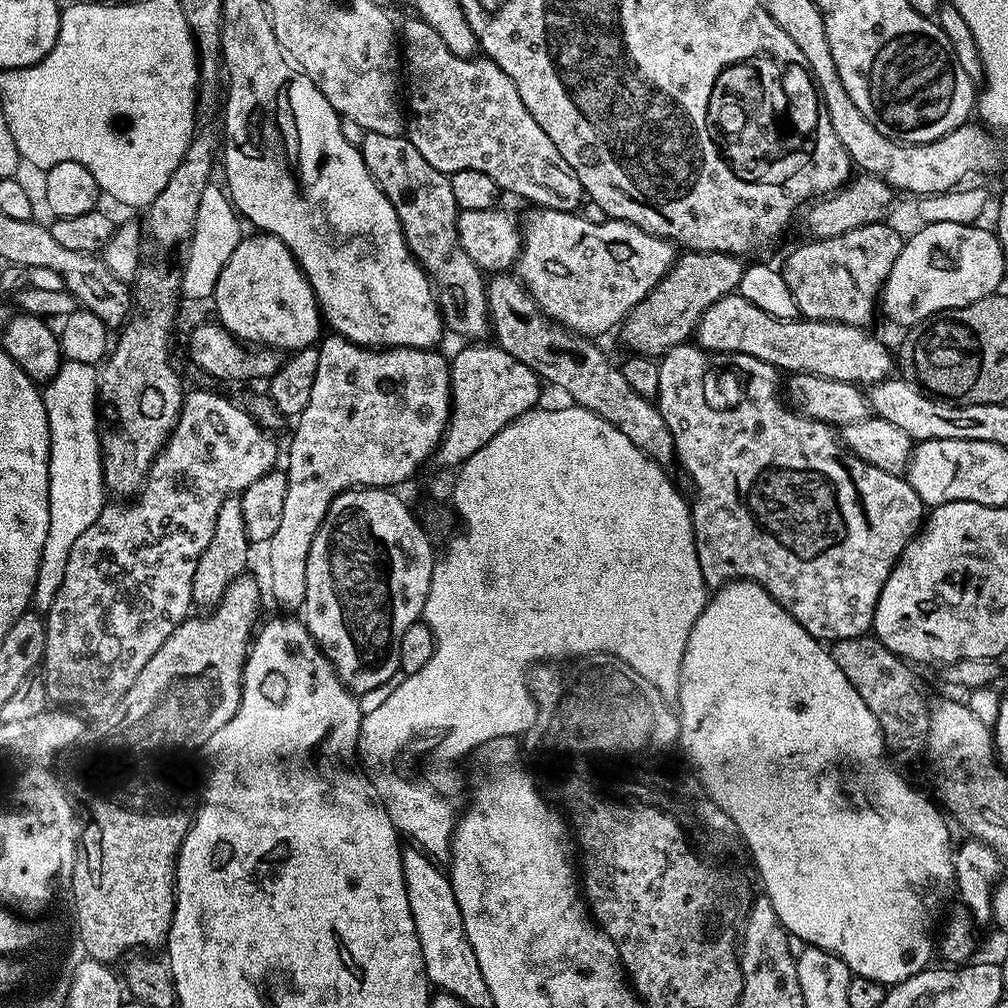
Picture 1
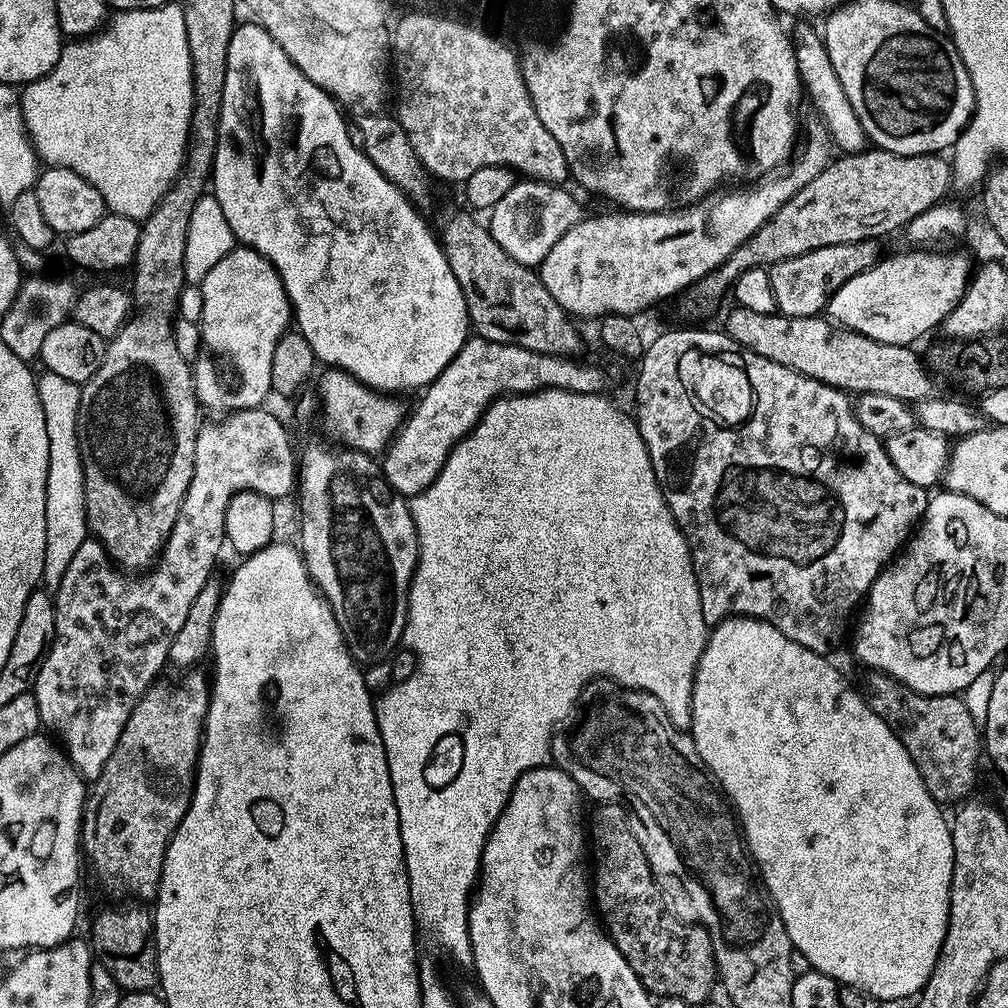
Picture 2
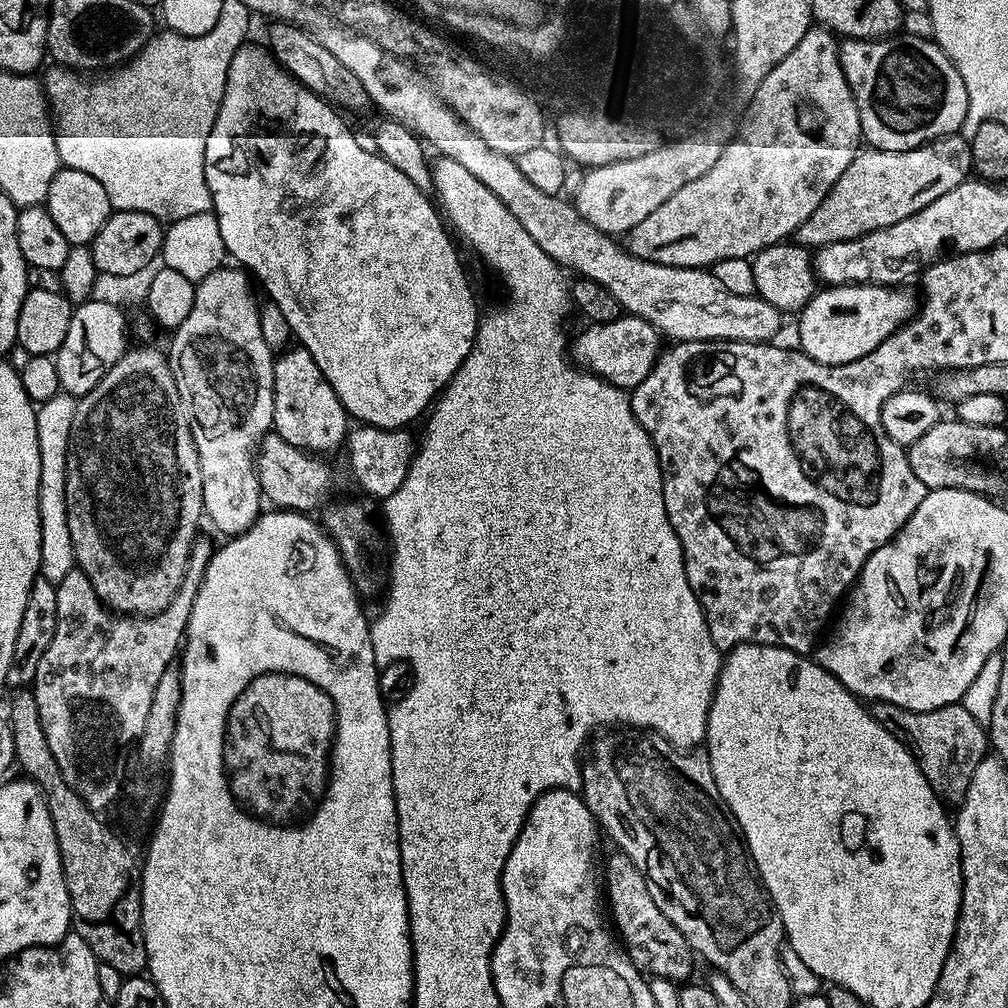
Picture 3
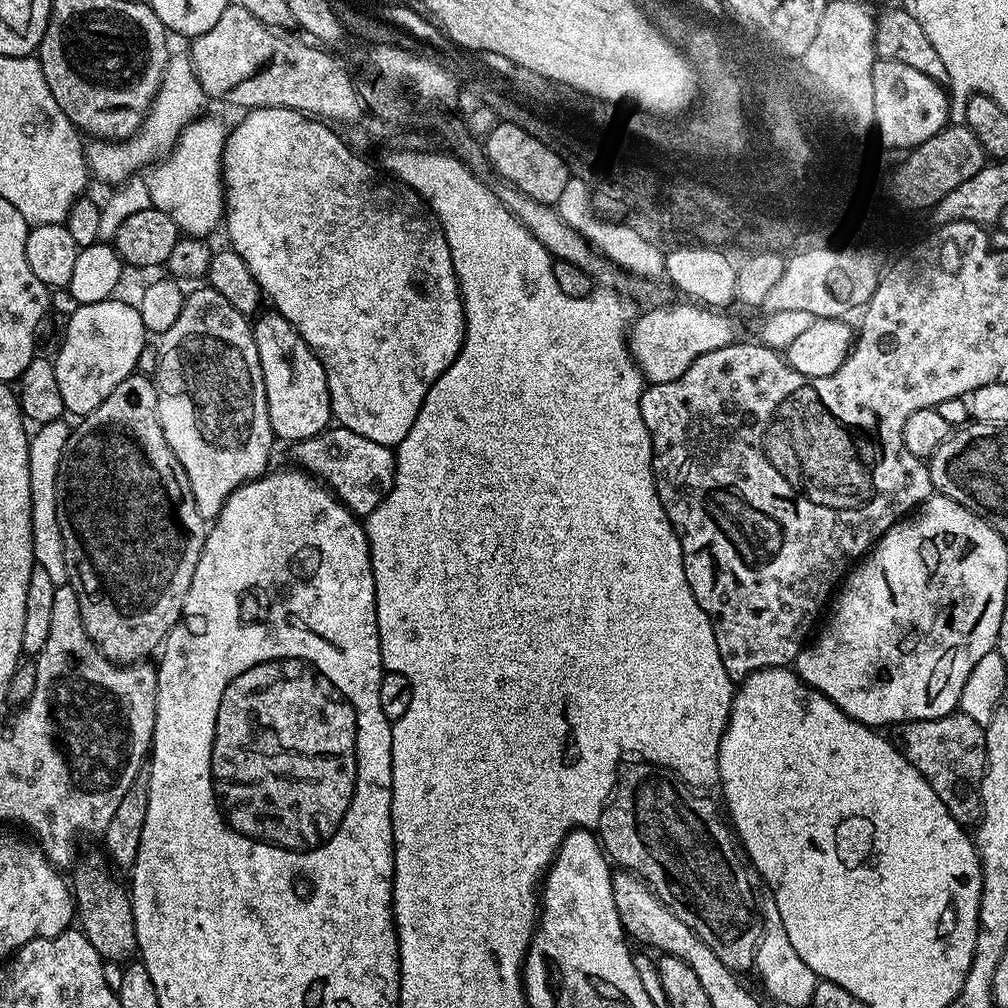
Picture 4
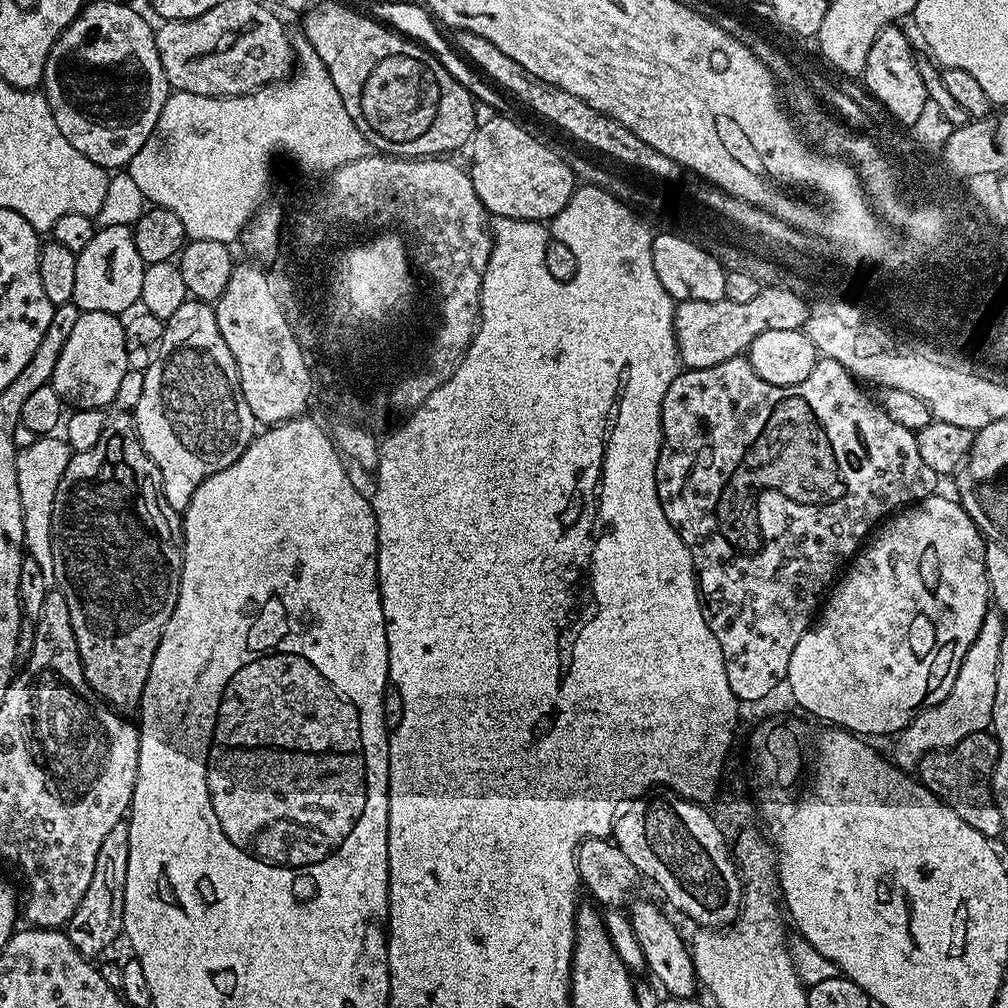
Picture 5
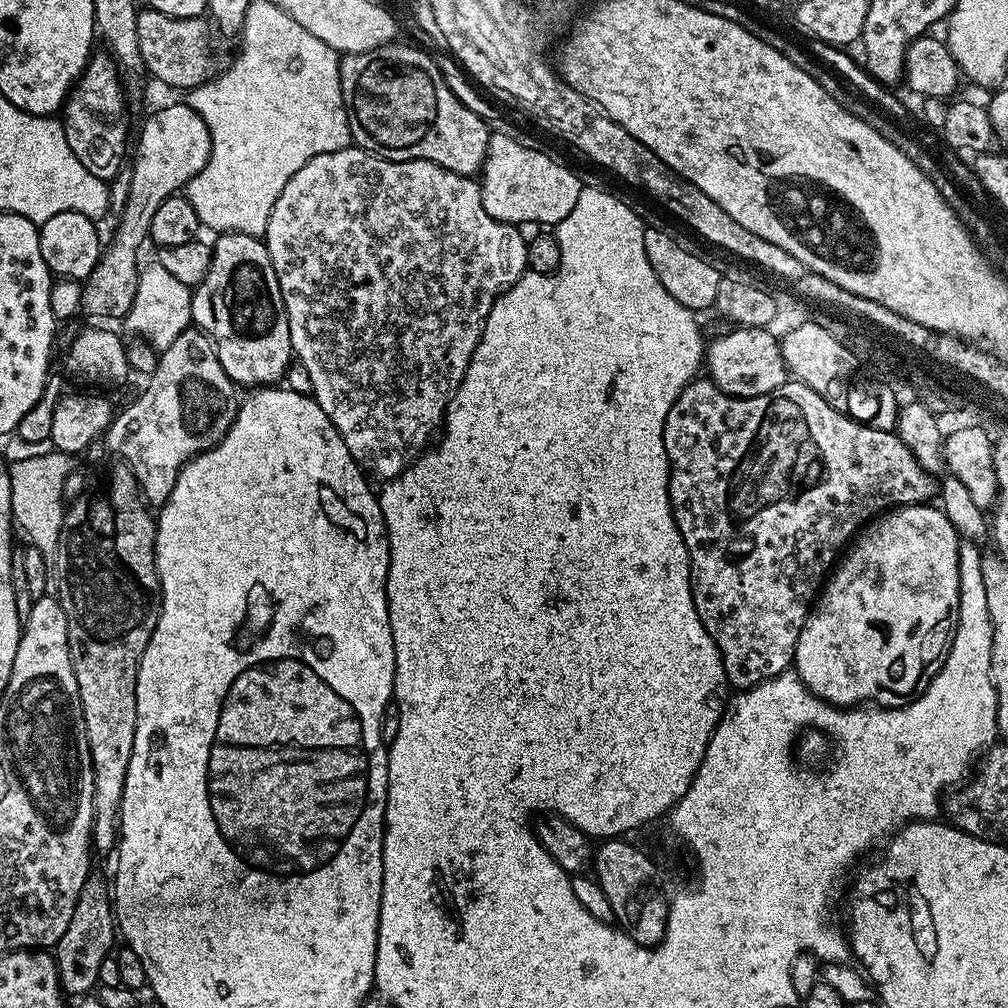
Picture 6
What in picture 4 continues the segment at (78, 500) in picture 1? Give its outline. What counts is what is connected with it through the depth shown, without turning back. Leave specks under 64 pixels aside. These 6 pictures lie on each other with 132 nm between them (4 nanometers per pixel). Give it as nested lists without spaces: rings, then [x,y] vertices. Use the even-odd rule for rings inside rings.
[[[41,424],[35,431],[31,433],[28,442],[30,502],[32,503],[32,559],[35,567],[46,570],[48,577],[59,586],[68,583],[68,571],[62,546],[62,530],[56,509],[58,506],[56,483],[70,428],[47,428]]]

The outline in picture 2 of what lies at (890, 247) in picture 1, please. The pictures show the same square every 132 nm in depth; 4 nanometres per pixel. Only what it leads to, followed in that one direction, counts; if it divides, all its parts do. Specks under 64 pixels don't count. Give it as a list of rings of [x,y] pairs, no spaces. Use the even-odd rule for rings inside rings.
[[[859,240],[842,246],[822,246],[818,250],[810,250],[806,254],[798,254],[798,258],[786,258],[786,262],[778,262],[768,268],[770,287],[774,290],[776,299],[776,311],[781,316],[793,316],[794,318],[806,318],[807,316],[821,315],[827,309],[829,298],[850,278],[854,278],[859,272],[865,272],[873,264],[881,259],[879,243],[876,240]]]

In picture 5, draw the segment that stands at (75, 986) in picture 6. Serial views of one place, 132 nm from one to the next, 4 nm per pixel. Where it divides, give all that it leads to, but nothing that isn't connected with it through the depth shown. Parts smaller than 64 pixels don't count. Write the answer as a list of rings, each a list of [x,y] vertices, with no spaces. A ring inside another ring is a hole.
[[[121,822],[114,826],[114,830],[110,830],[110,834],[106,834],[105,840],[102,842],[102,846],[98,850],[98,858],[94,858],[94,874],[90,877],[90,886],[86,886],[86,894],[82,894],[82,902],[78,902],[78,910],[71,918],[69,918],[66,931],[70,942],[74,946],[74,950],[78,950],[81,954],[89,958],[96,958],[99,952],[104,952],[116,939],[121,939],[124,931],[124,910],[126,907],[126,862],[130,862],[130,830],[127,823]]]

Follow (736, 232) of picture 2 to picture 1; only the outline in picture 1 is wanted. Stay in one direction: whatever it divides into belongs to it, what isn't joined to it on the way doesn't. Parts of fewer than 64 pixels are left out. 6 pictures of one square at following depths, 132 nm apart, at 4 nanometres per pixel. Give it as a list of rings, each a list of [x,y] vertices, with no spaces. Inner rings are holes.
[[[533,207],[531,211],[532,213],[525,218],[524,224],[522,220],[520,257],[516,259],[514,265],[515,275],[520,283],[524,285],[524,289],[534,298],[534,302],[538,305],[540,311],[552,323],[561,324],[564,328],[570,329],[571,332],[577,332],[579,336],[600,338],[596,336],[604,336],[612,327],[613,331],[617,326],[623,324],[630,314],[630,310],[634,310],[634,306],[638,306],[638,302],[642,302],[642,298],[646,298],[646,294],[650,294],[650,290],[654,290],[656,283],[670,270],[670,266],[678,255],[677,249],[671,240],[663,240],[661,236],[651,236],[648,232],[642,231],[638,226],[627,224],[621,220],[613,220],[611,218],[600,218],[600,221],[587,220],[586,217],[580,216],[581,214],[576,212],[563,212],[562,210],[550,210],[549,208]]]

